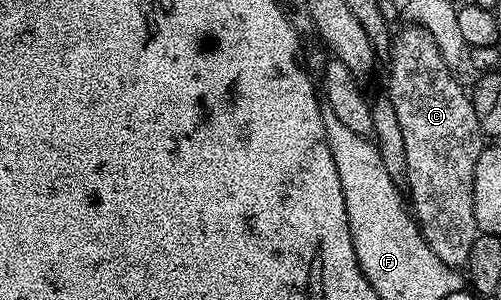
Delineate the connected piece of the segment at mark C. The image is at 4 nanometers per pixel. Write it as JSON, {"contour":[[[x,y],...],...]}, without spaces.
{"contour":[[[416,26],[406,27],[394,33],[389,48],[391,77],[388,78],[385,87],[385,92],[391,96],[393,107],[397,110],[405,142],[405,155],[408,159],[405,188],[409,193],[413,215],[429,250],[433,250],[433,254],[441,258],[446,268],[459,270],[466,265],[469,250],[473,250],[473,242],[481,234],[477,218],[473,214],[473,170],[477,167],[477,158],[481,158],[485,137],[477,122],[477,114],[473,110],[468,89],[463,89],[459,85],[459,76],[445,64],[437,43],[425,29]]]}

